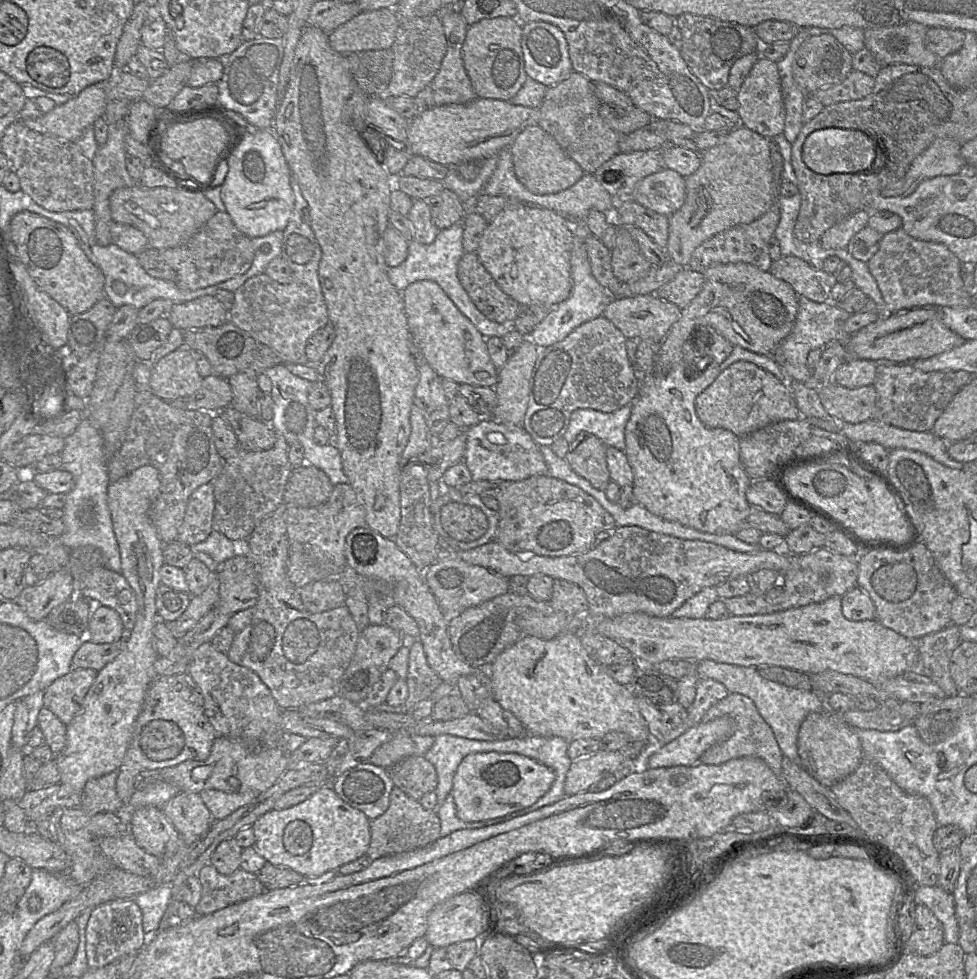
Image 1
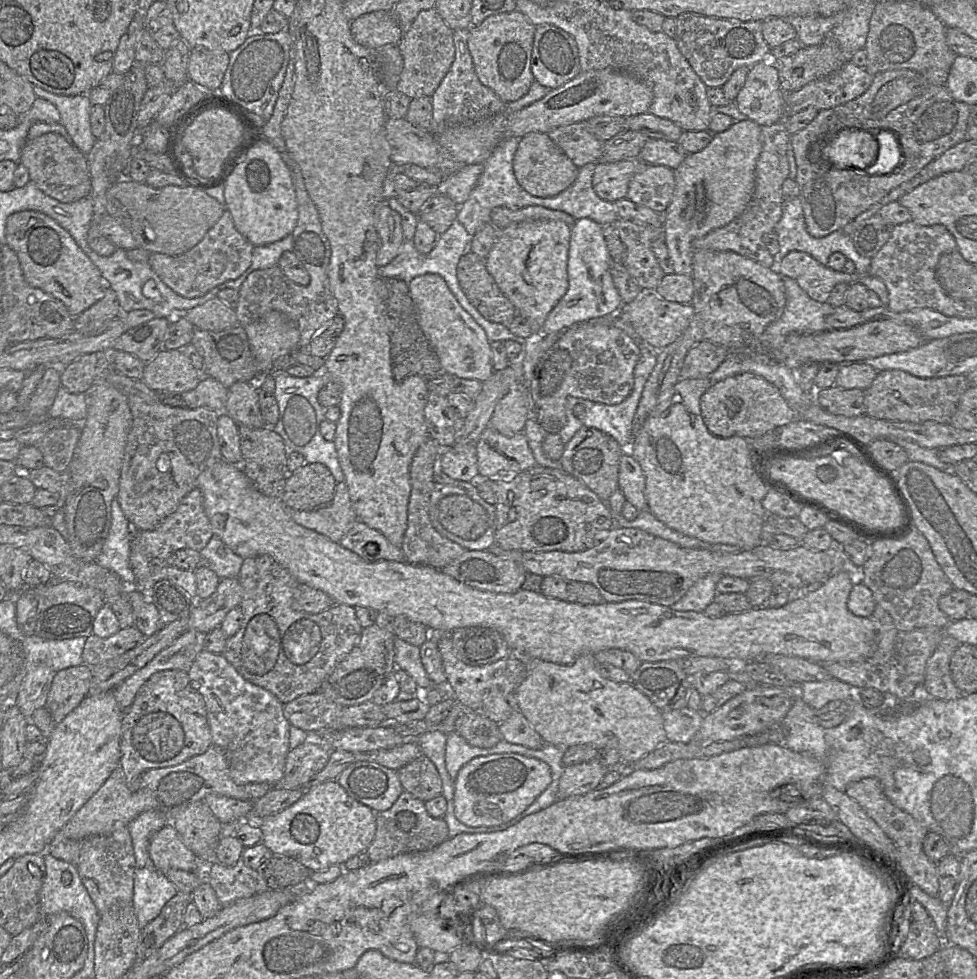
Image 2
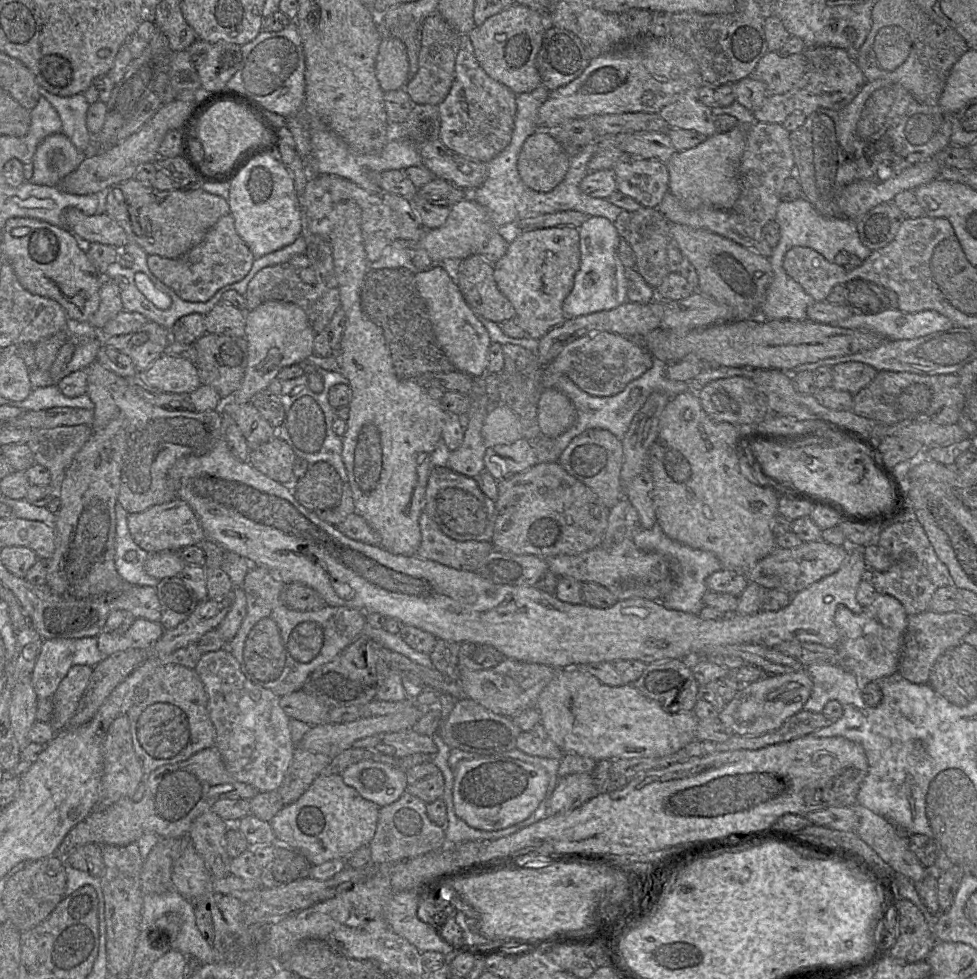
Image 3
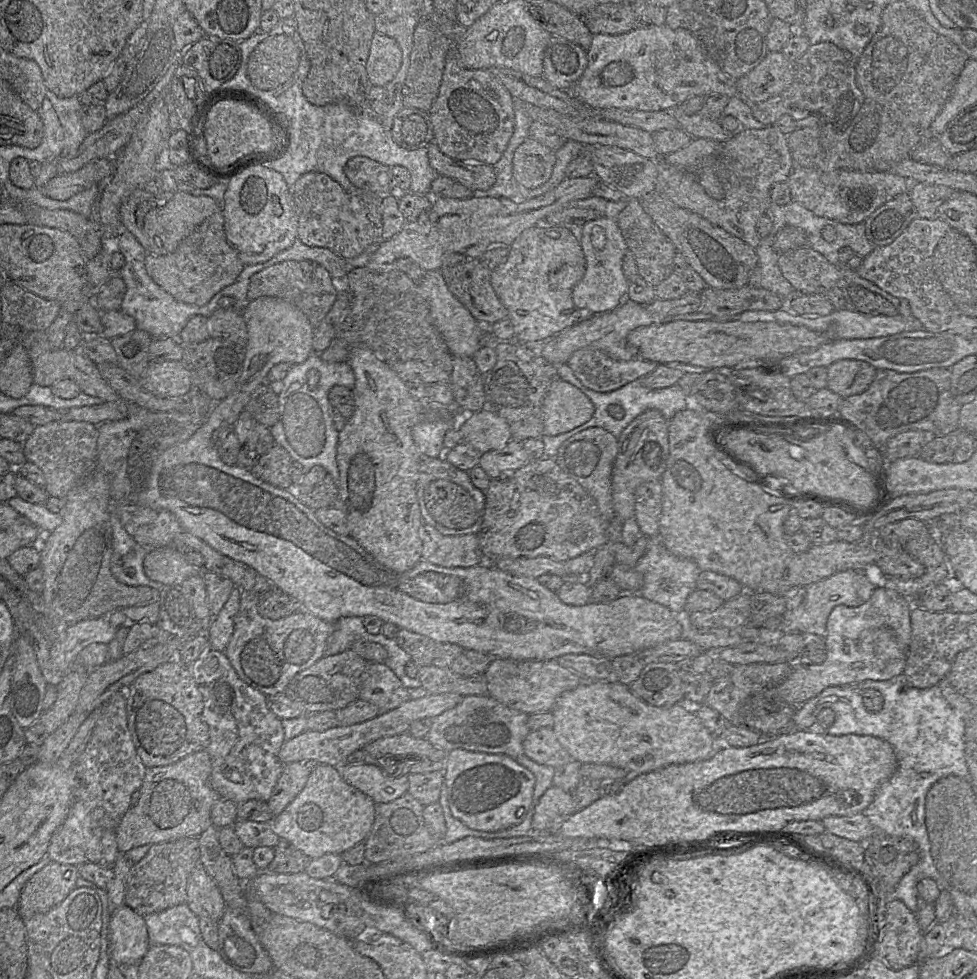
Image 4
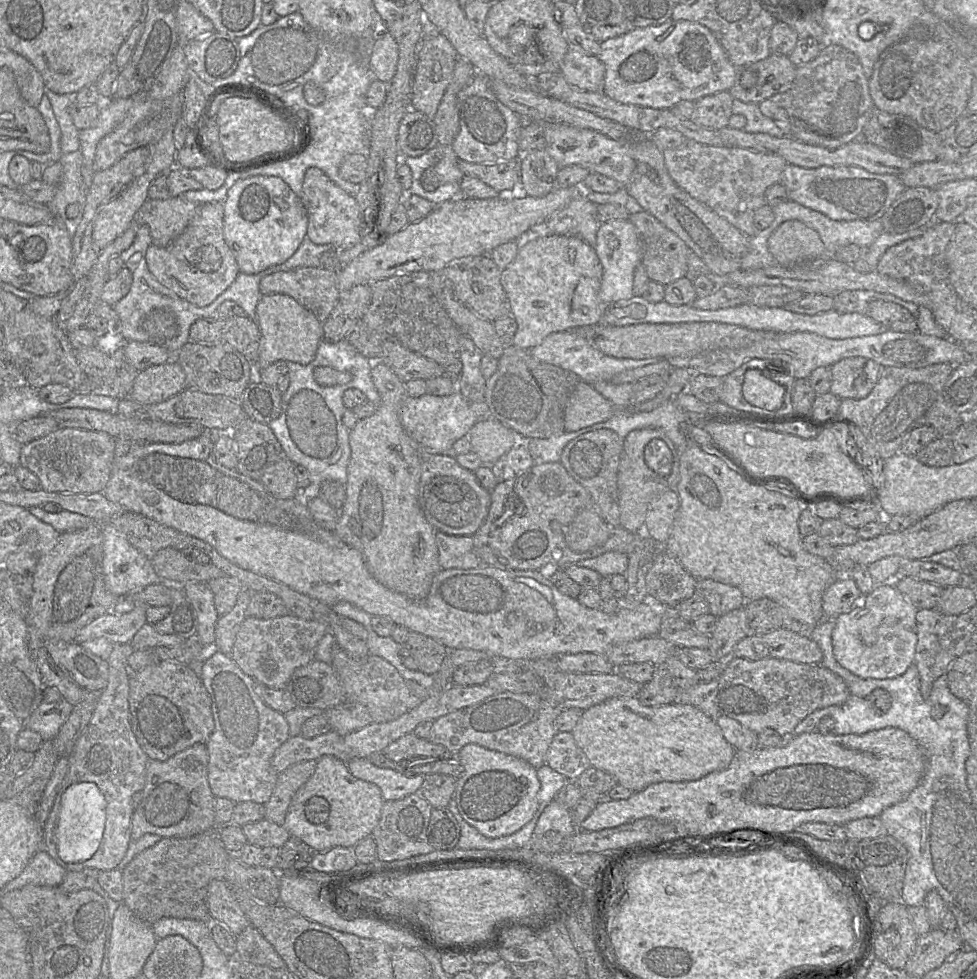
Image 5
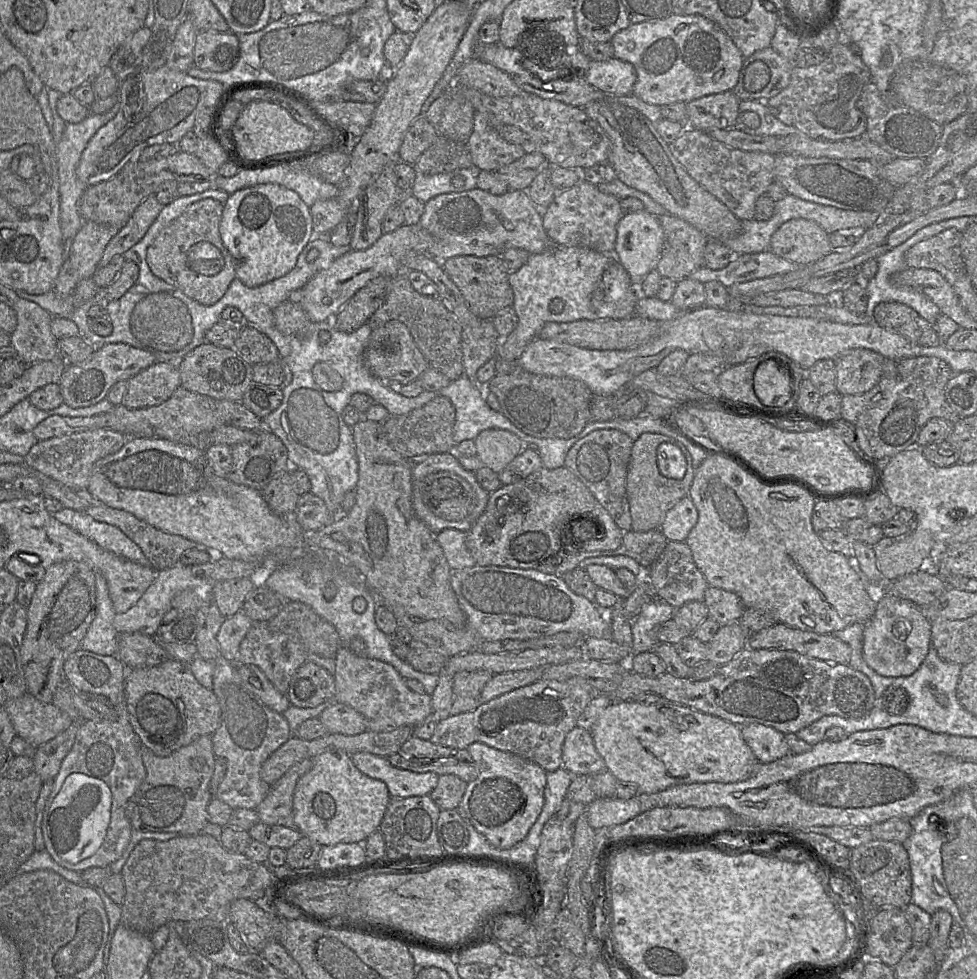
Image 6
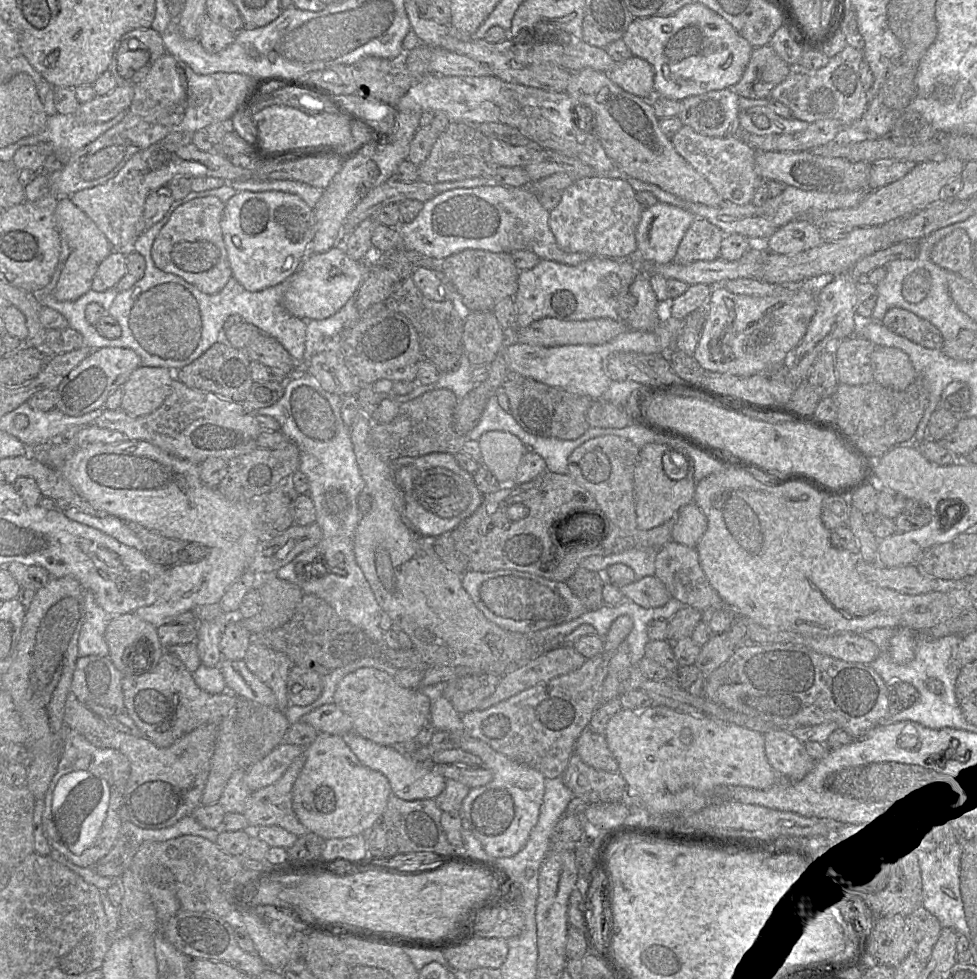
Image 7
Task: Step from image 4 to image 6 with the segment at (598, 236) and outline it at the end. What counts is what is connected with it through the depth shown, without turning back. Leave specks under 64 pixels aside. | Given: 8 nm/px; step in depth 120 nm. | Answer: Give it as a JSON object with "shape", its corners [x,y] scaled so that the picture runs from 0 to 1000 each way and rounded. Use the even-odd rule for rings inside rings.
{"shape":[[[662,216],[639,219],[631,232],[631,246],[627,260],[639,273],[646,285],[654,292],[655,287],[671,273],[680,250],[680,237],[672,221]]]}

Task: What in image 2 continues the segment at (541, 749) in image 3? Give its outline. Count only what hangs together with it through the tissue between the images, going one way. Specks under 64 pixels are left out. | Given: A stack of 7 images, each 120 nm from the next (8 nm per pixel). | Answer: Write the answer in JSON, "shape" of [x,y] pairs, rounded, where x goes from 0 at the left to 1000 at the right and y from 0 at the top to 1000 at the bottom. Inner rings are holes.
{"shape":[[[532,726],[525,727],[519,735],[510,740],[515,756],[520,759],[544,765],[552,765],[558,761],[555,753],[546,745]]]}

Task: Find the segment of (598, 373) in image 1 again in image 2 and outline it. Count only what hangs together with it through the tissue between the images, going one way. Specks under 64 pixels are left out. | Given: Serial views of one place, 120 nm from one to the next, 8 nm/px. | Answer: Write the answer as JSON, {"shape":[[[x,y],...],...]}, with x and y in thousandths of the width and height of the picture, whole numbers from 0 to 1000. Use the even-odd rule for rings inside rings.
{"shape":[[[596,330],[576,338],[568,351],[553,366],[542,394],[547,426],[558,443],[572,443],[578,435],[581,406],[596,407],[620,414],[632,414],[638,411],[648,398],[649,378],[655,362],[656,350],[626,332]]]}

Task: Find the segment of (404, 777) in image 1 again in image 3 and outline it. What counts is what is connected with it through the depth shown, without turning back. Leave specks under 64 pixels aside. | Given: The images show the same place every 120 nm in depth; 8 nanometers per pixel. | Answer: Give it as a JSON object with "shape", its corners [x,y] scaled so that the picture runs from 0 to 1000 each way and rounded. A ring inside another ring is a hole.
{"shape":[[[443,779],[423,782],[416,788],[416,809],[439,821],[452,815],[454,795],[450,785]]]}

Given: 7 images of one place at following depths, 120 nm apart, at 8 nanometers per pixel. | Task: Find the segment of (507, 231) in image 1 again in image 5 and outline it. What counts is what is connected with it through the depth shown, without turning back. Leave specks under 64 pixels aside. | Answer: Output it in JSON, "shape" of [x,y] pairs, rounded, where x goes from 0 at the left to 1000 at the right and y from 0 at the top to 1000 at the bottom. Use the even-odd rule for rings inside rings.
{"shape":[[[551,236],[537,243],[525,268],[513,278],[512,287],[522,313],[522,321],[529,329],[523,351],[544,358],[561,342],[596,333],[610,332],[623,313],[612,302],[616,272],[606,251],[590,241],[577,241]]]}

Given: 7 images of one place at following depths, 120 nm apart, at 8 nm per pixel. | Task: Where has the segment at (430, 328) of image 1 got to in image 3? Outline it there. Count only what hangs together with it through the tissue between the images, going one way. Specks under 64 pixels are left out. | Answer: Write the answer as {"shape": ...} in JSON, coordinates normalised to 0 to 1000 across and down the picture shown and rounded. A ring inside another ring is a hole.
{"shape":[[[450,272],[425,281],[427,296],[434,306],[447,349],[467,378],[482,385],[498,380],[499,360],[504,350],[498,336],[474,304],[469,292]]]}

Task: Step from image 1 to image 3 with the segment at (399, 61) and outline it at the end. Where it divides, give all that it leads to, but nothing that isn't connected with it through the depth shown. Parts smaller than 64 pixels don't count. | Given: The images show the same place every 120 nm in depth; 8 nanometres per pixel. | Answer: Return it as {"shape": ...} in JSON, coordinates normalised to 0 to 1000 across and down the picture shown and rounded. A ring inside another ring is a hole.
{"shape":[[[447,11],[434,19],[431,26],[428,70],[414,89],[423,106],[447,108],[454,101],[465,80],[470,36]]]}

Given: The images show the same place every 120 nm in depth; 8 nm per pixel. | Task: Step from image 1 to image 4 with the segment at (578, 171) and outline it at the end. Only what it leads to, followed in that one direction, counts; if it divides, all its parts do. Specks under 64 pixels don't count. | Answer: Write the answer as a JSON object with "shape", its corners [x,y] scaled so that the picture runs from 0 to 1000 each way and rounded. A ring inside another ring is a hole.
{"shape":[[[540,141],[527,154],[525,177],[528,185],[540,193],[548,193],[565,180],[569,157],[554,146]]]}

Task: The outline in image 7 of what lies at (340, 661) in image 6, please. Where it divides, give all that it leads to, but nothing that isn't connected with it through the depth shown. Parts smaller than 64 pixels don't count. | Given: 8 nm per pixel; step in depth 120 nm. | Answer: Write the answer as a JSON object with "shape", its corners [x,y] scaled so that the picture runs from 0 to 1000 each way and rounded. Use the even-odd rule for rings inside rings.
{"shape":[[[381,681],[367,682],[350,693],[341,710],[341,718],[357,730],[362,740],[362,748],[392,762],[409,763],[425,756],[432,743],[440,736],[442,716],[429,704],[409,701],[402,691]]]}

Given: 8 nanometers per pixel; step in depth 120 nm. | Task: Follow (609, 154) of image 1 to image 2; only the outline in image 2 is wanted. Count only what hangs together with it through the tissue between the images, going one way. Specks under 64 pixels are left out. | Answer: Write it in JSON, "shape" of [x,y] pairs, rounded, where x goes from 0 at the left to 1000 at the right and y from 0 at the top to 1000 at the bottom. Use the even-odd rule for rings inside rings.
{"shape":[[[600,124],[571,130],[560,138],[592,172],[614,164],[618,145],[602,133]]]}

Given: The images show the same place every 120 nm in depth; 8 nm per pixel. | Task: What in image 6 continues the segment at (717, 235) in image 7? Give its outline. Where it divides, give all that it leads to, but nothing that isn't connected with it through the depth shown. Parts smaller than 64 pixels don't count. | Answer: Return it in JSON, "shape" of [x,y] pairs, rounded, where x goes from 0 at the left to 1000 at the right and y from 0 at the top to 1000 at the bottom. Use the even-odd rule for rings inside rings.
{"shape":[[[686,219],[672,221],[680,237],[680,250],[671,273],[677,283],[691,287],[721,272],[721,255],[726,244],[704,227]]]}

